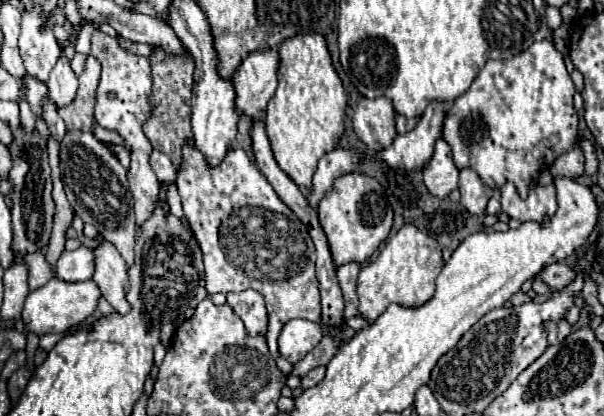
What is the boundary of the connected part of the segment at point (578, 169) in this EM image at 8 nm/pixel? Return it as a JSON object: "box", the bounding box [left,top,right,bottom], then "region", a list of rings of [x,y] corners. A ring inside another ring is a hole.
{"box":[551,139,585,177],"region":[[[577,139],[569,151],[561,153],[555,159],[551,173],[559,175],[559,177],[575,177],[575,175],[583,175],[583,165],[585,165],[585,155],[583,155],[581,143]]]}

